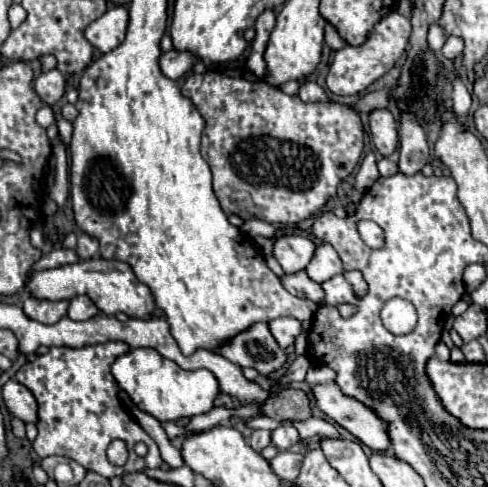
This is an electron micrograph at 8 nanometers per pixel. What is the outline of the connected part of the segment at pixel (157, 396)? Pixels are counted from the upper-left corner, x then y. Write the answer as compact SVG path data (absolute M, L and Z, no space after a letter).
M140 347L116 357L112 363L112 375L116 383L130 395L138 409L150 413L158 421L176 421L180 417L194 417L208 413L214 407L218 395L218 381L208 369L184 371L174 361L162 357L156 349Z

